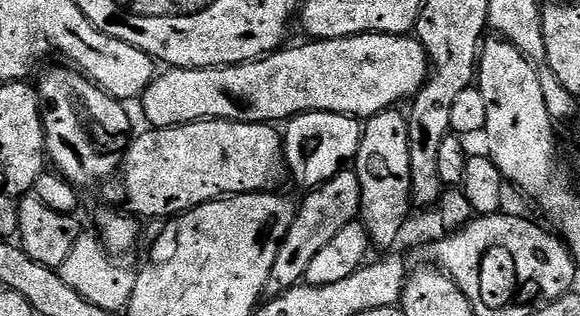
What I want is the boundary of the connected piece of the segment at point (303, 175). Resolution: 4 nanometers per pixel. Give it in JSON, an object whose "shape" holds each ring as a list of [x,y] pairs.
{"shape":[[[309,111],[306,114],[295,115],[286,122],[285,127],[287,129],[284,129],[282,138],[283,159],[294,181],[303,188],[303,191],[320,187],[344,168],[345,161],[350,162],[356,158],[363,130],[362,122],[356,116],[327,113],[326,111]]]}

